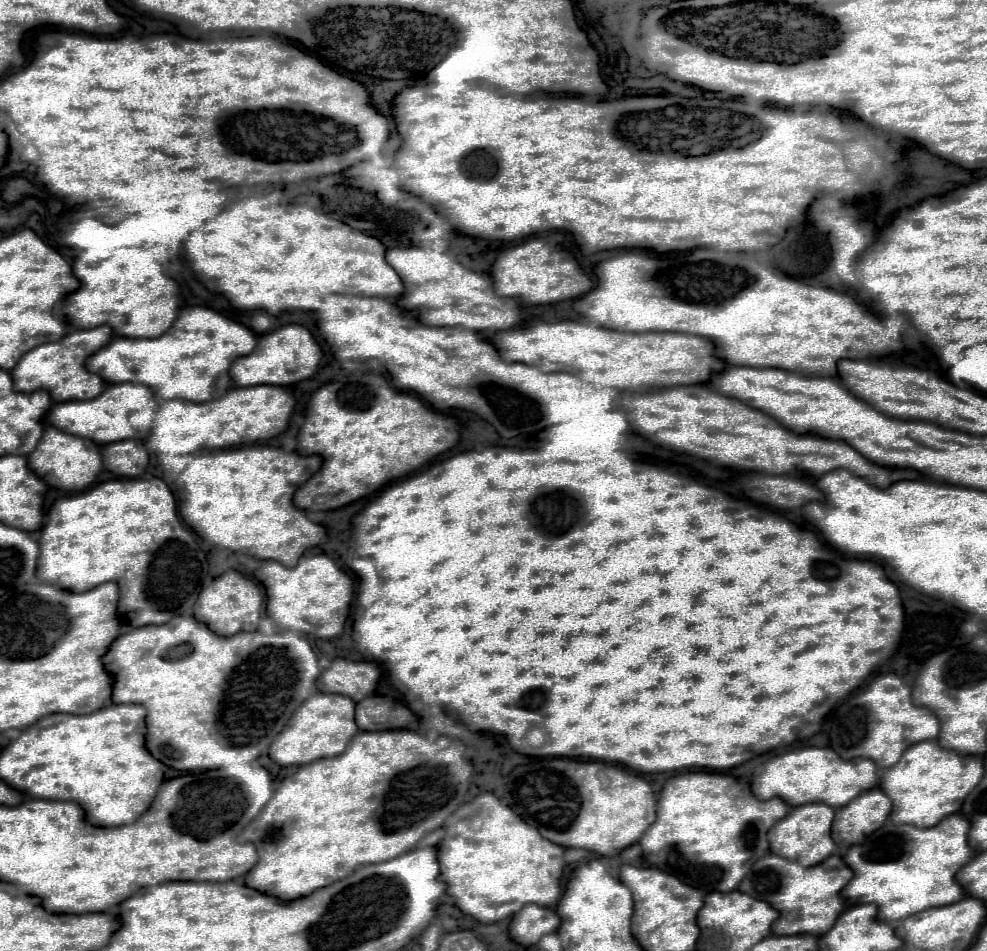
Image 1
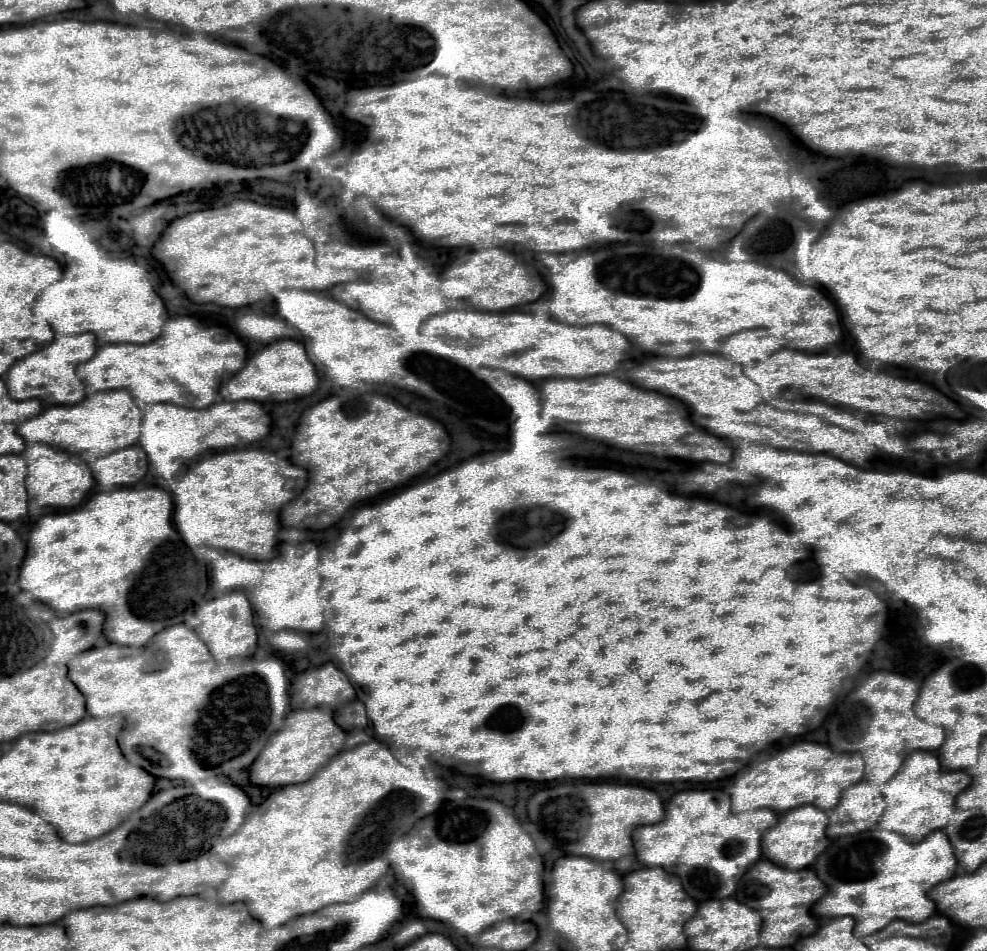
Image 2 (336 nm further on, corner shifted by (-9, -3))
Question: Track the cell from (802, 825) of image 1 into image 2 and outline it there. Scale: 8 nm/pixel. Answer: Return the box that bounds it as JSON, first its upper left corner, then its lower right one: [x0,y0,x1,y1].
[761,806,829,870]

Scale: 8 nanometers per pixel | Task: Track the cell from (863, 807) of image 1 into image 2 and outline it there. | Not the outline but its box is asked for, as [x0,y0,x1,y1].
[827,780,885,838]

